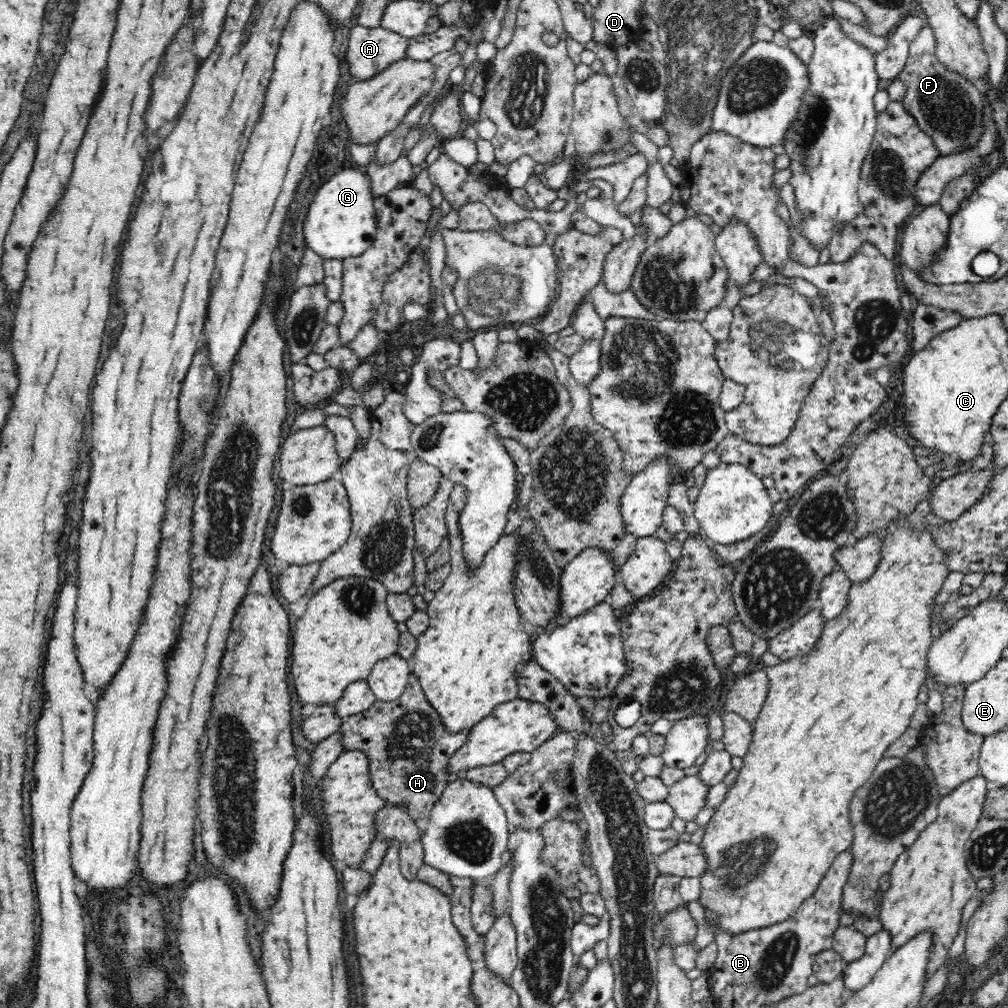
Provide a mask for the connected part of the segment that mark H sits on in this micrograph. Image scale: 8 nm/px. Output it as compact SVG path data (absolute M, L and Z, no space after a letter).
M413 673L404 694L397 700L390 703L374 702L368 710L346 719L338 731L342 733L344 751L358 750L368 757L370 782L376 794L383 798L386 804L405 806L410 819L421 824L430 819L430 812L447 785L450 758L456 754L458 748L464 746L467 737L470 736L470 729L457 734L446 731L442 719L434 708L430 707L430 701L426 699L422 685Z

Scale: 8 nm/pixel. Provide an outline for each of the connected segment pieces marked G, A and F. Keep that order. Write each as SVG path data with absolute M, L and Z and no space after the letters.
M365 167L342 168L340 174L332 176L316 192L308 206L308 214L302 230L306 248L314 251L324 260L337 258L343 261L349 257L360 256L374 244L378 232L373 200Z
M355 25L349 31L345 59L348 70L356 81L365 81L376 76L390 64L404 59L409 39L397 32Z
M922 27L911 41L906 64L898 74L898 78L906 85L901 103L906 112L916 119L922 132L933 140L939 156L950 156L976 146L982 138L984 100L980 86L942 66L936 56L936 47L936 37L931 27Z

